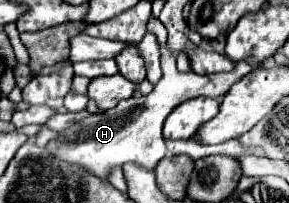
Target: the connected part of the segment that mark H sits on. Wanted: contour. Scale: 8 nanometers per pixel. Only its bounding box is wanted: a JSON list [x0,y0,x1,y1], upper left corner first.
[46,18,258,180]

